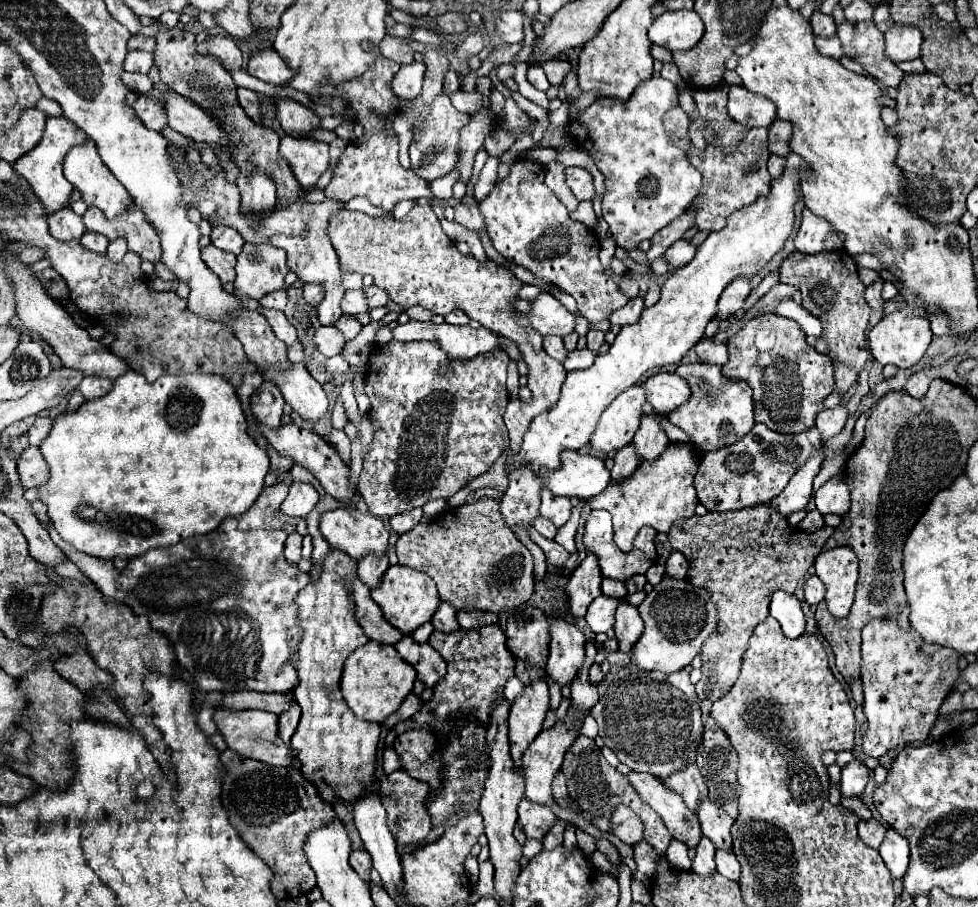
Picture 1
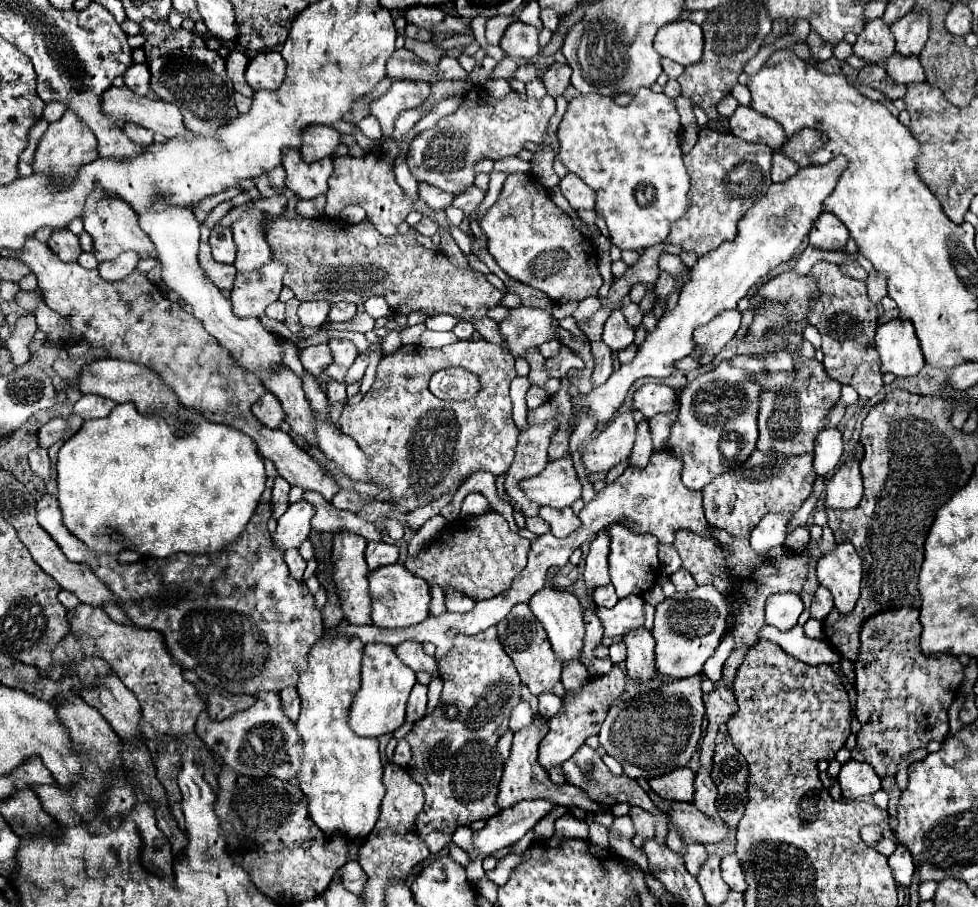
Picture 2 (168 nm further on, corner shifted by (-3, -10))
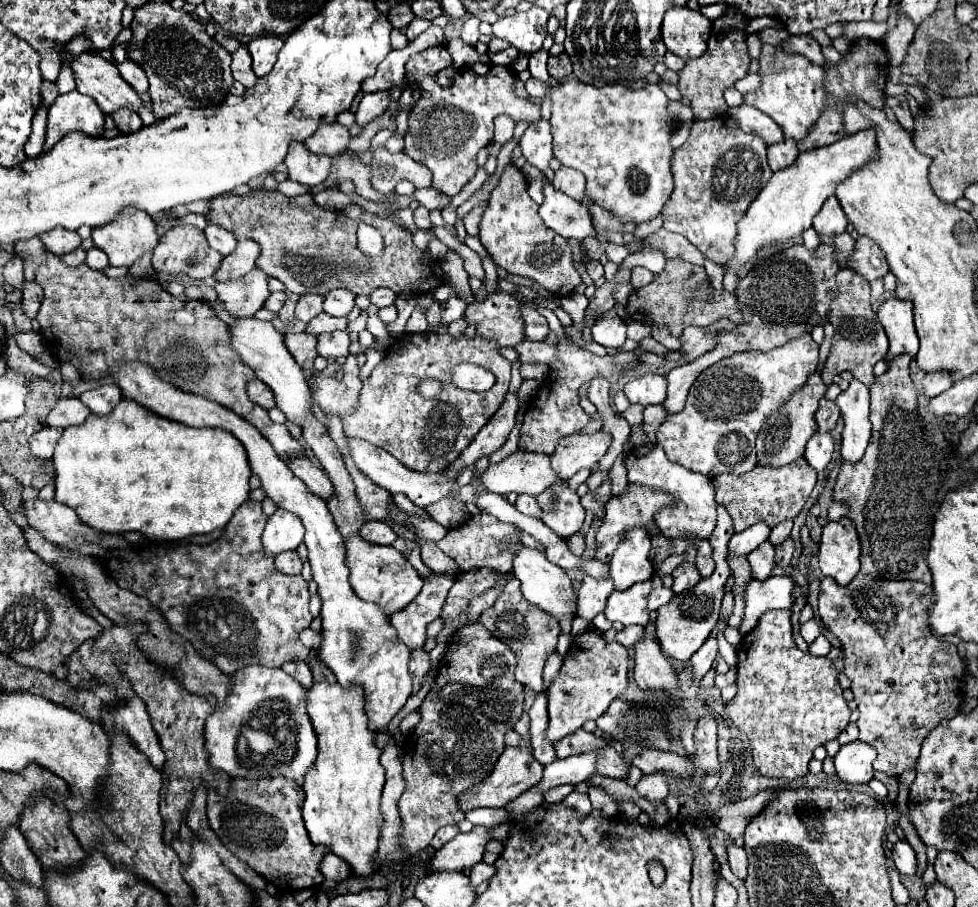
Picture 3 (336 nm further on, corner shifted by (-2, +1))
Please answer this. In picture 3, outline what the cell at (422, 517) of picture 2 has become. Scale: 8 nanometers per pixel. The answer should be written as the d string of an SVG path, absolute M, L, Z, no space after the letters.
M507 392L505 402L501 404L501 408L497 410L497 414L493 416L493 420L489 420L489 424L485 424L485 428L481 428L481 432L475 436L475 440L469 444L469 448L465 448L461 452L461 456L453 462L453 466L447 468L449 476L457 476L457 472L469 464L475 464L483 454L493 454L495 450L499 450L509 432L515 426L515 414L519 410L519 396L517 392Z

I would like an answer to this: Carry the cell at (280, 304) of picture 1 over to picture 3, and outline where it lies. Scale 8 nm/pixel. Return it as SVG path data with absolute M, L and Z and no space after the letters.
M273 292L273 294L267 298L267 302L263 304L263 308L269 310L269 312L275 312L275 314L277 314L277 312L281 310L283 302L285 302L285 292Z

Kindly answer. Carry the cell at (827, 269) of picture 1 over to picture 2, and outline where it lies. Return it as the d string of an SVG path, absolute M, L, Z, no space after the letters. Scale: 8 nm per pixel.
M818 261L810 277L816 281L818 297L810 301L808 323L814 325L822 335L822 353L824 369L828 377L836 379L842 385L850 385L858 391L860 397L874 397L882 391L882 371L878 363L878 353L874 351L874 335L878 327L878 313L874 303L866 295L866 283L852 279L842 273L838 265L828 261Z

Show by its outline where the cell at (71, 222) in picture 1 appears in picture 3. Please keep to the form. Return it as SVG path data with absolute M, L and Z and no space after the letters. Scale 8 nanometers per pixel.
M53 228L53 232L45 232L39 236L43 246L47 248L47 252L51 254L67 254L67 252L73 252L75 248L81 246L81 238L77 232L69 232L65 228Z

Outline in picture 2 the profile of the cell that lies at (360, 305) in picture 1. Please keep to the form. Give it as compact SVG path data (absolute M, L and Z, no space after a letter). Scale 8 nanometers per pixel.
M342 301L342 303L332 303L328 319L332 323L344 323L344 321L350 321L354 315L356 315L356 305Z

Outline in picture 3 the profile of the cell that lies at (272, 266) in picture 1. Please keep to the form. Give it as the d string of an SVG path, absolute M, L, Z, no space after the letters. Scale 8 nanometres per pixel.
M253 268L241 280L231 280L227 284L219 282L215 284L215 290L223 308L235 318L253 316L269 298L265 272L259 272L259 268Z

